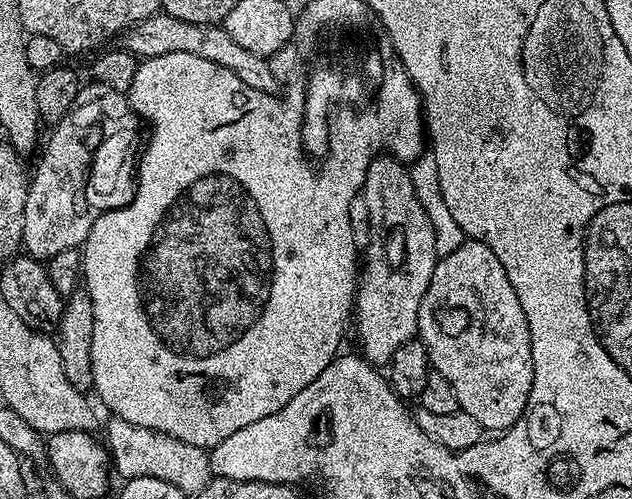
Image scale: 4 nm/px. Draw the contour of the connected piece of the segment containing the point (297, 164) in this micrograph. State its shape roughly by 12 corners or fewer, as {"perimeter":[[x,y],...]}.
{"perimeter":[[181,53],[81,246],[93,393],[210,451],[340,352],[349,203],[419,90],[303,158],[301,109]]}

